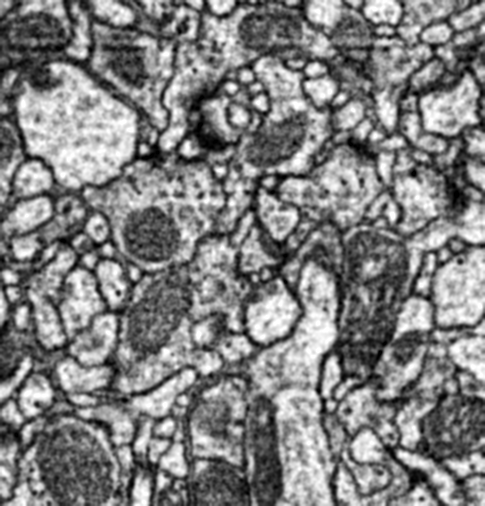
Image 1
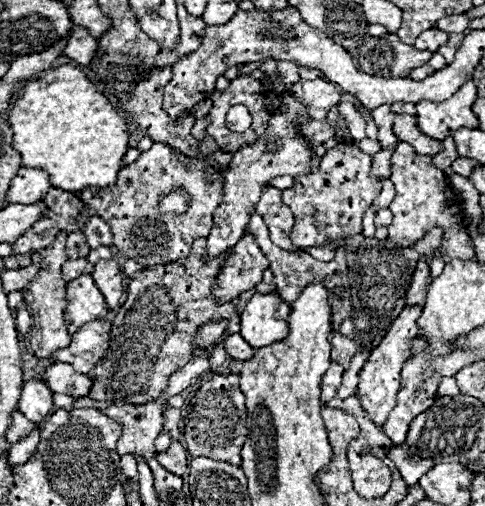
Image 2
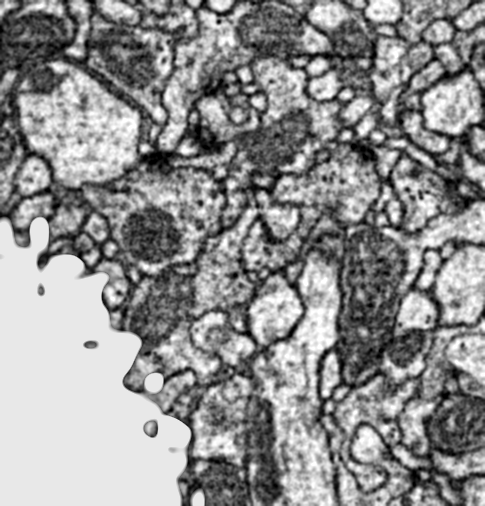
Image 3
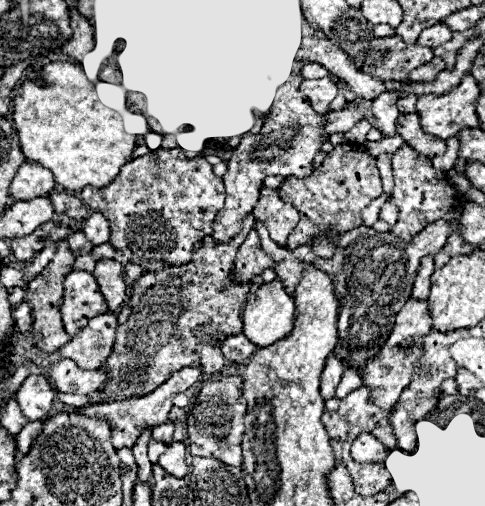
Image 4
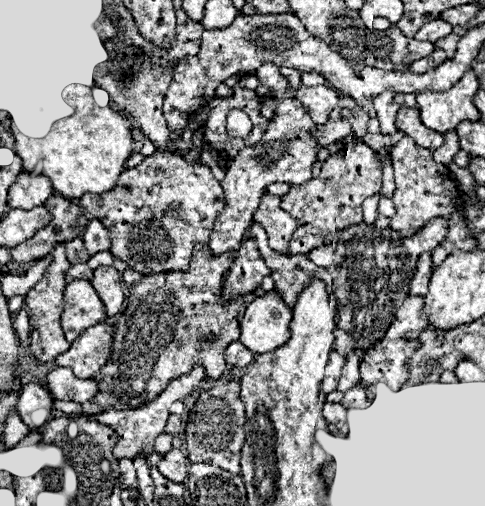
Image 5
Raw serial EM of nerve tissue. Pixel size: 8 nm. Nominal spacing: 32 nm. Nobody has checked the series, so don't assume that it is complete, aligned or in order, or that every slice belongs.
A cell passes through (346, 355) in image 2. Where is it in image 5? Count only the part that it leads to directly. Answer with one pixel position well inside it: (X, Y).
(344, 343)

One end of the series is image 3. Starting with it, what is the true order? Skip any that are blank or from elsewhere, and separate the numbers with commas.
3, 1, 4, 5, 2

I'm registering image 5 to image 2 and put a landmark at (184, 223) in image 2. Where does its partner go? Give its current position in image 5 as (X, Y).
(183, 230)

